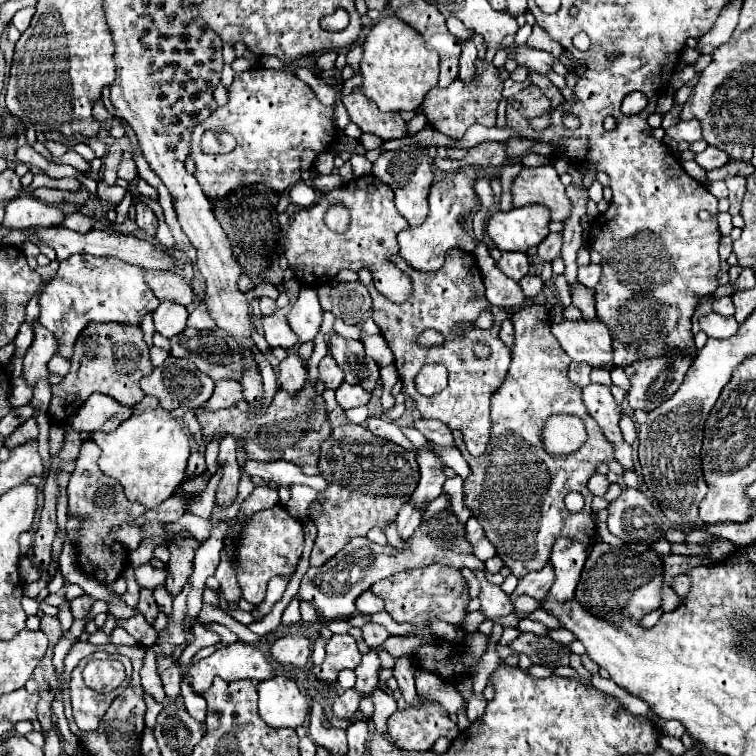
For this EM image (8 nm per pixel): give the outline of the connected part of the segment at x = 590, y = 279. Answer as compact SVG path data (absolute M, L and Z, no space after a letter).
M589 264L589 266L579 266L579 282L589 286L589 288L595 288L597 282L601 278L601 266L599 264Z

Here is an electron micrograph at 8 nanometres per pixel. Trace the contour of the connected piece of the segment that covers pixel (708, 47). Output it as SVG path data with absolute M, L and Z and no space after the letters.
M729 2L721 10L721 14L719 14L715 26L711 28L711 32L699 38L699 48L697 50L701 54L711 54L715 48L719 48L721 44L729 42L735 26L737 26L737 18L739 18L739 12L741 12L741 4L743 2Z

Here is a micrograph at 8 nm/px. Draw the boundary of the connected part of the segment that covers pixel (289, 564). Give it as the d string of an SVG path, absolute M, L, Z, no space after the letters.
M273 506L253 514L245 522L237 542L237 580L243 590L243 598L255 606L261 604L265 600L267 582L273 576L291 576L295 572L303 552L303 544L303 524L297 518L293 518L285 508Z

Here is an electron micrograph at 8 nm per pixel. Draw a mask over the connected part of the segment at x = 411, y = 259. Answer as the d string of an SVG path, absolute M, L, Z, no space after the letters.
M467 166L467 168L461 168L459 172L453 172L449 174L443 182L437 182L433 184L431 192L429 192L429 218L425 220L425 224L421 224L419 228L409 228L409 230L403 230L399 232L399 254L401 258L415 270L421 270L421 272L435 272L437 268L443 266L445 262L445 252L449 248L461 248L465 252L473 252L475 249L476 240L461 226L459 220L471 210L473 202L477 200L477 194L475 194L475 180L477 180L477 174L481 174L483 170L481 168L473 168L473 166Z

